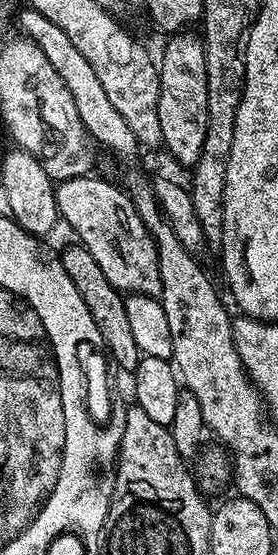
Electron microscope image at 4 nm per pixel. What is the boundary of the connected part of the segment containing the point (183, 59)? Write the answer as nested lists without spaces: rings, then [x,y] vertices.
[[[174,33],[169,36],[170,39],[166,43],[166,48],[162,51],[162,59],[160,58],[160,66],[158,68],[158,80],[160,81],[160,101],[158,102],[158,124],[160,125],[160,133],[162,134],[161,146],[170,150],[170,155],[186,169],[193,169],[196,161],[200,157],[200,149],[204,149],[204,133],[208,133],[208,71],[204,65],[204,45],[201,38],[197,34],[191,33]]]

